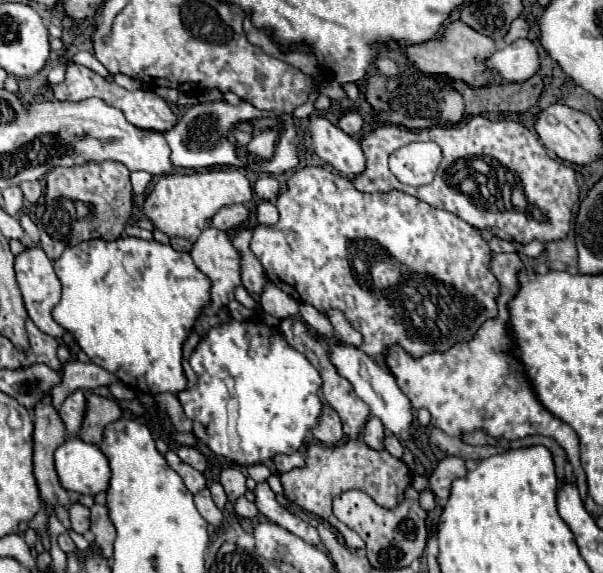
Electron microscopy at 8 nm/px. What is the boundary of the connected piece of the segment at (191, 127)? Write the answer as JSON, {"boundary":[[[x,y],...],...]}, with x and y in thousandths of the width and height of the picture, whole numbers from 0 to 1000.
{"boundary":[[[373,175],[357,178],[337,178],[317,185],[303,206],[274,234],[280,255],[284,255],[284,283],[294,293],[350,293],[350,290],[393,290],[393,293],[416,293],[406,286],[406,279],[393,269],[393,255],[380,244],[386,234],[390,216],[413,213],[423,206],[443,202],[436,192],[423,192],[423,185],[410,178],[396,178],[393,185],[376,182]]]}

